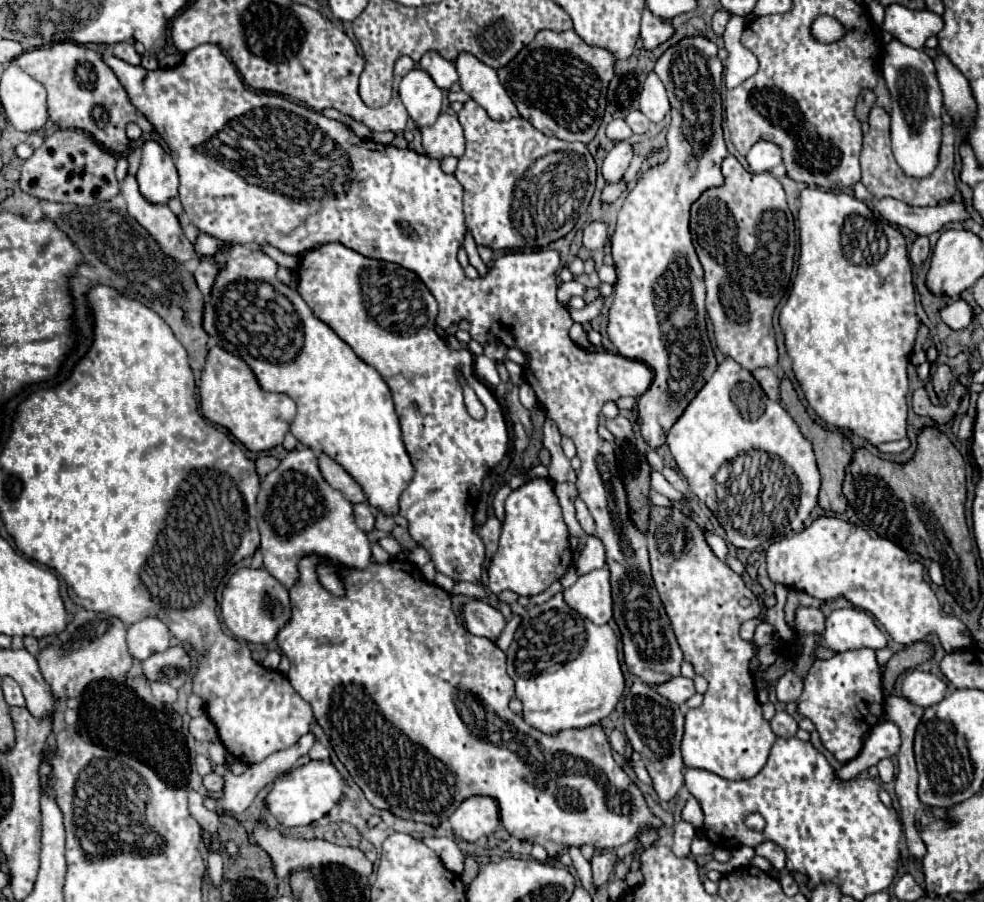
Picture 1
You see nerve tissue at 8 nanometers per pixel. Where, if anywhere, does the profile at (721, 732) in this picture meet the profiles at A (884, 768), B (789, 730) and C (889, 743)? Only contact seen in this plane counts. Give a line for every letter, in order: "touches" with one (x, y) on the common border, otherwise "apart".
A: apart
B: touches (772, 729)
C: apart

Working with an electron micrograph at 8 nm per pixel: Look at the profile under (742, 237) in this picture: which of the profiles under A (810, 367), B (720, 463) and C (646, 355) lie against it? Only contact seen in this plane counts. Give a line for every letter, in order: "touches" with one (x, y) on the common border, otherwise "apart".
A: touches (796, 229)
B: touches (738, 363)
C: touches (691, 234)

